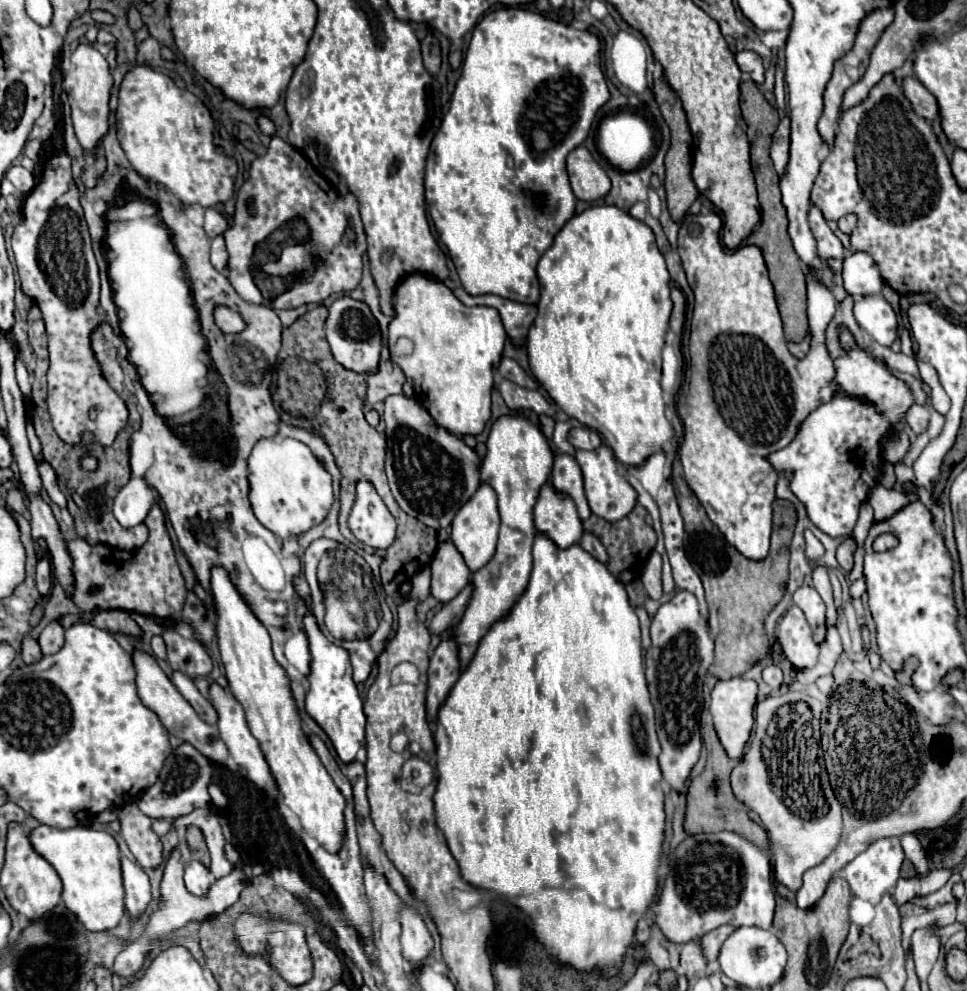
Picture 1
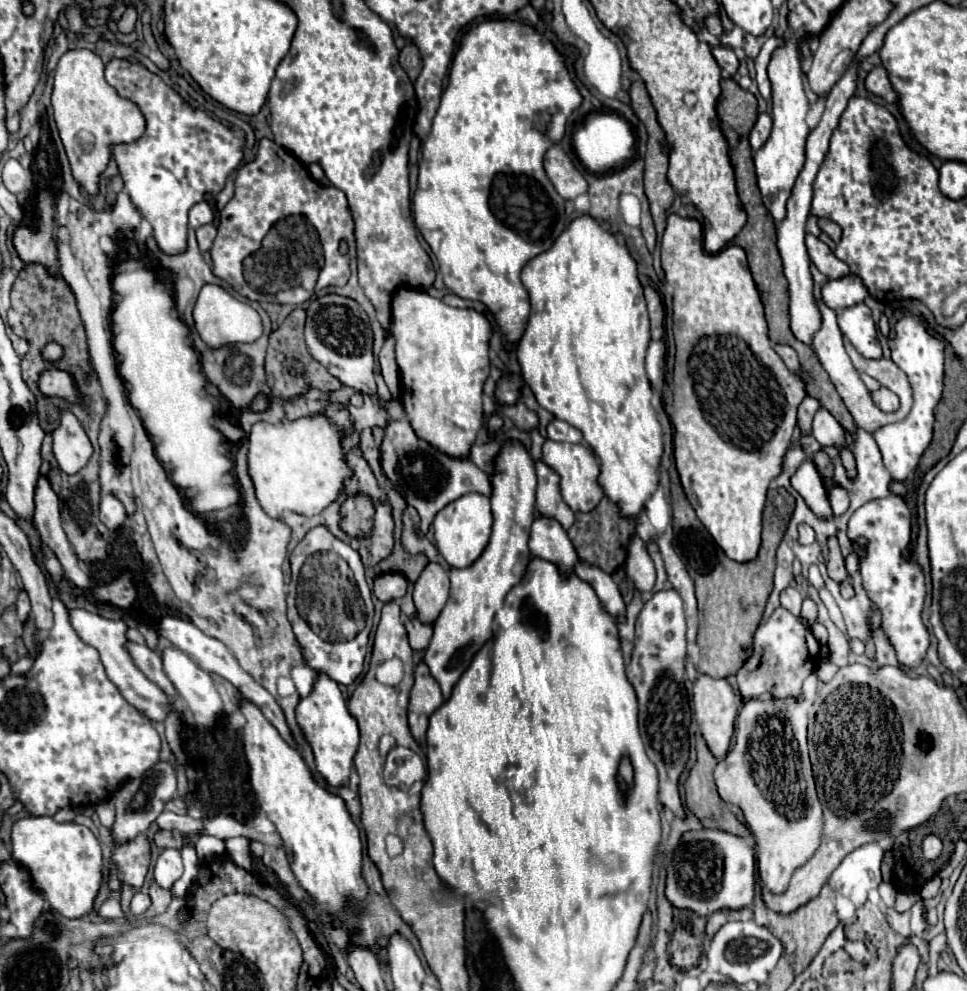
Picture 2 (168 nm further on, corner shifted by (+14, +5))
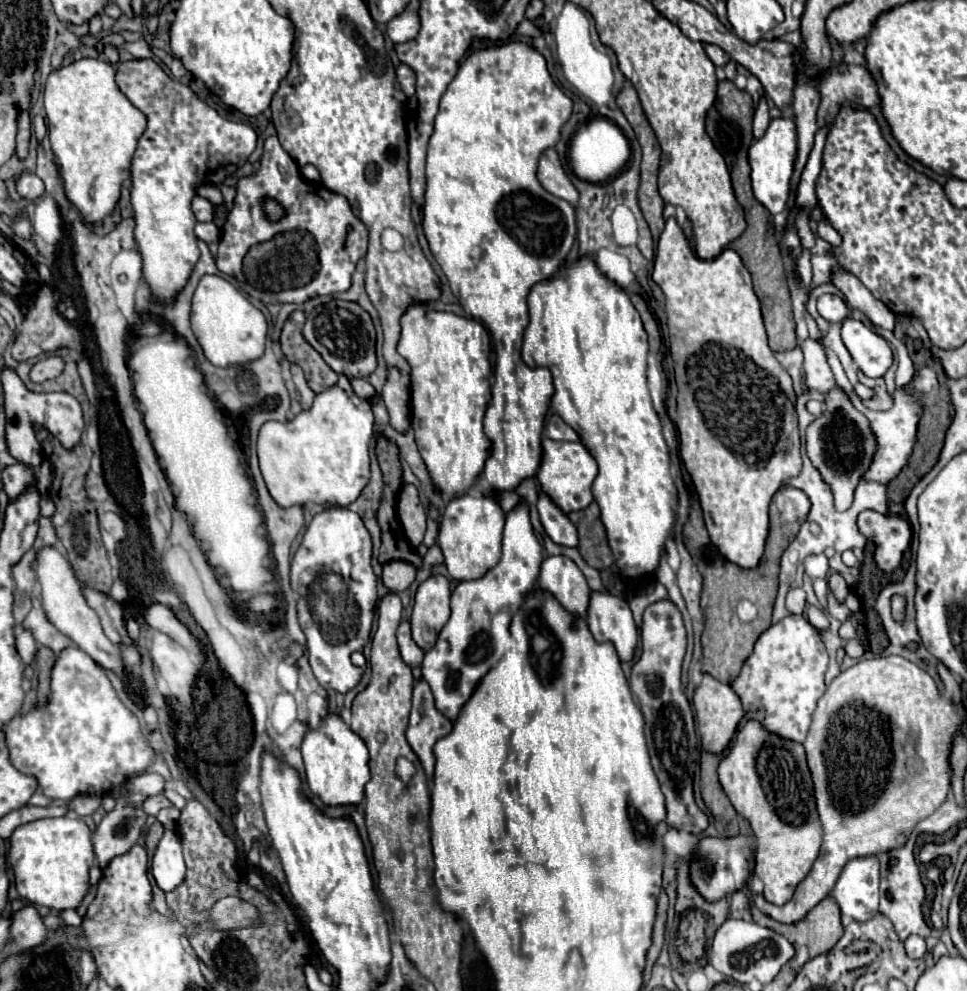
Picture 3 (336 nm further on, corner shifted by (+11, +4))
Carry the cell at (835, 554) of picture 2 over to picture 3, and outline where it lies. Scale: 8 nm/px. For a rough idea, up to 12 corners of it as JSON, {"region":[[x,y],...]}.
{"region":[[841,575],[829,577],[829,593],[839,603],[845,601],[849,587]]}

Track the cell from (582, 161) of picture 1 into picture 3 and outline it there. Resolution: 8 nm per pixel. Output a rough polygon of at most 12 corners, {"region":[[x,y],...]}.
{"region":[[553,147],[541,153],[537,179],[543,189],[571,205],[579,193]]}

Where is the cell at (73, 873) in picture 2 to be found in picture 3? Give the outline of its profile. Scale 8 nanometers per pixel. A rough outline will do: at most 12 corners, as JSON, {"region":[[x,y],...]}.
{"region":[[77,817],[19,825],[9,863],[23,901],[75,909],[95,863]]}

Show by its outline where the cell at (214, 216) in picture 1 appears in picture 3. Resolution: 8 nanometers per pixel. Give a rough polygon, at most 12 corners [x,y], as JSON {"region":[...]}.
{"region":[[203,197],[193,199],[197,221],[213,219],[213,205]]}

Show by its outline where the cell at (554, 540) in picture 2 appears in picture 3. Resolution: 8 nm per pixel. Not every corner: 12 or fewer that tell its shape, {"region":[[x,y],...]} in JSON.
{"region":[[565,557],[541,563],[539,587],[585,619],[589,587]]}

